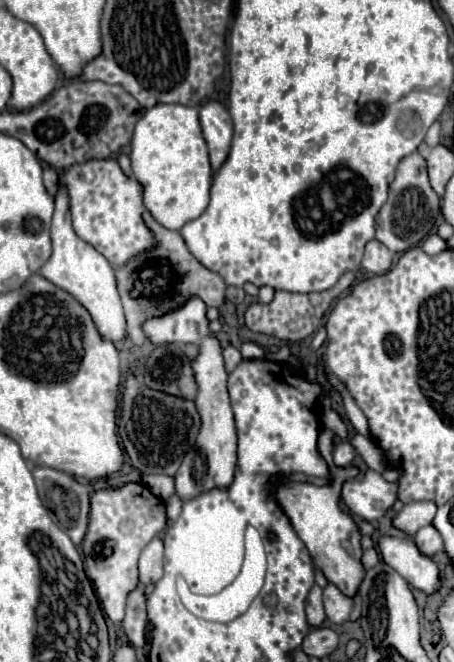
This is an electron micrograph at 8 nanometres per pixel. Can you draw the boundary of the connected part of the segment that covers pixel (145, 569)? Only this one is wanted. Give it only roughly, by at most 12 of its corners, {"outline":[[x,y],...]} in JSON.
{"outline":[[155,536],[139,558],[139,582],[163,576],[163,540]]}

